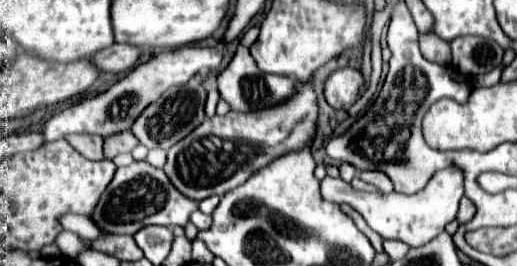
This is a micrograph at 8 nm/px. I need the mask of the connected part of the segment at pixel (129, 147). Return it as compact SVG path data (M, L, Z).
M130 130L120 132L120 134L116 134L116 136L108 136L108 138L104 140L104 156L112 160L114 156L118 156L118 154L122 154L122 152L132 152L138 144L140 144L140 142L136 140L136 136L134 136Z

